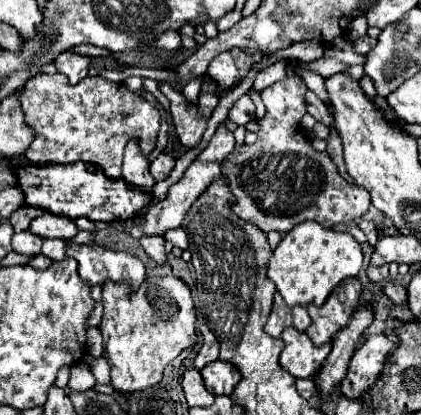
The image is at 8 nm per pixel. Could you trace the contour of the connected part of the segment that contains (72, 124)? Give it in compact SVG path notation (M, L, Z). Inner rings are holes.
M40 73L24 85L20 101L28 125L38 133L24 153L34 163L84 161L102 167L108 177L118 179L122 151L128 139L138 137L146 155L156 147L160 111L144 101L138 93L128 91L122 83L112 83L104 77L86 77L78 85L70 85L60 73Z

